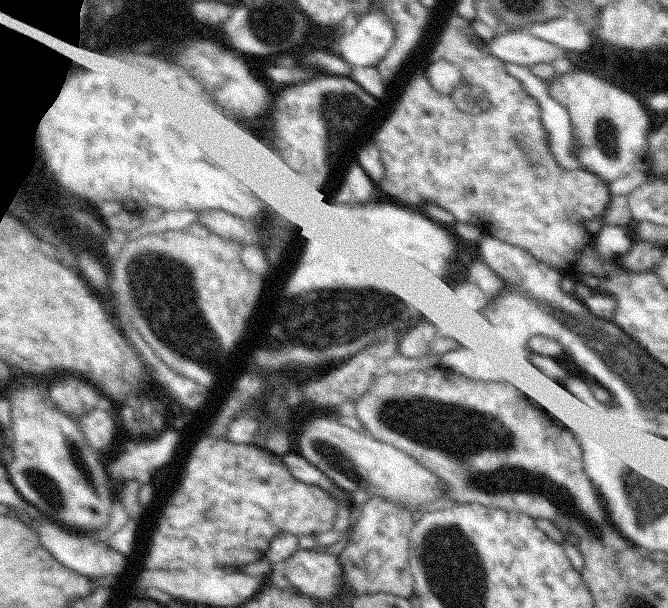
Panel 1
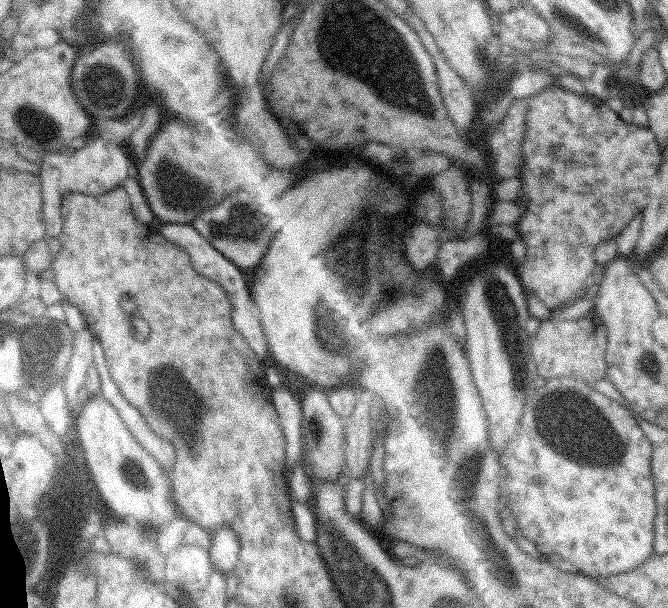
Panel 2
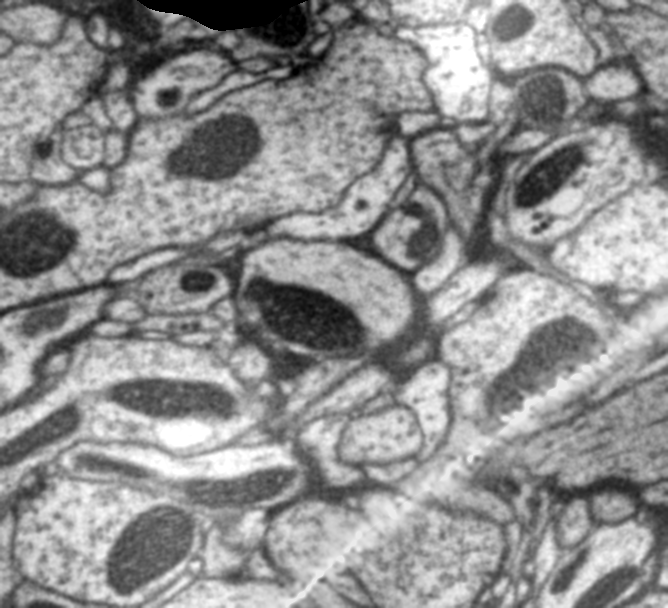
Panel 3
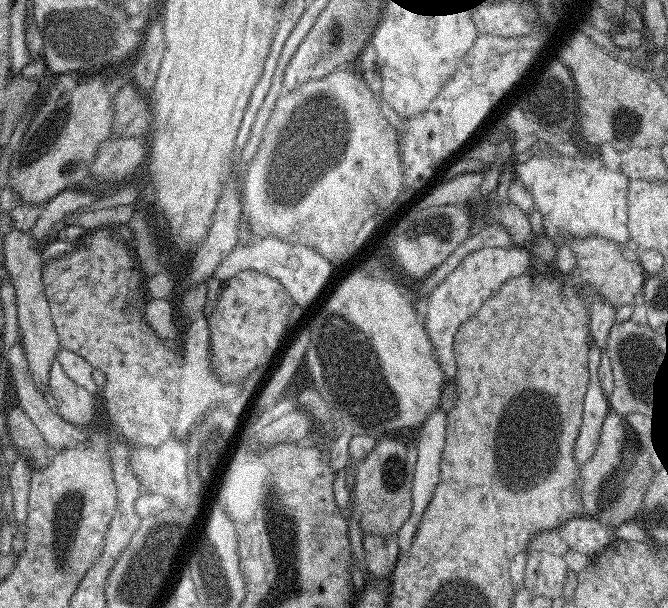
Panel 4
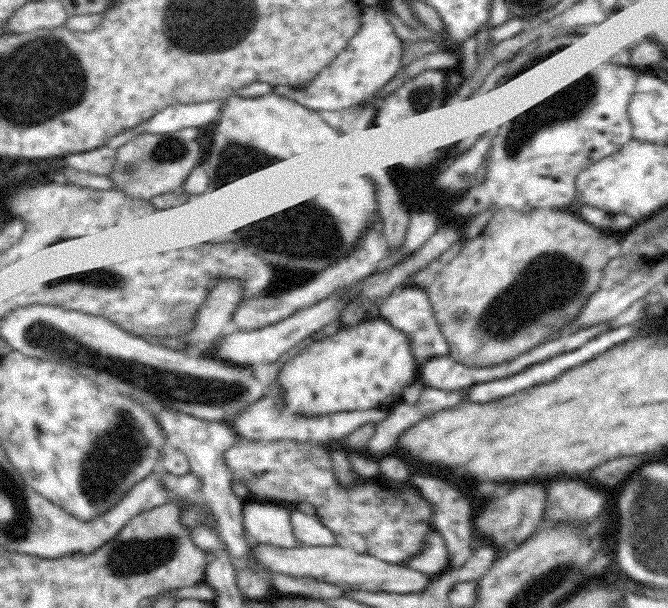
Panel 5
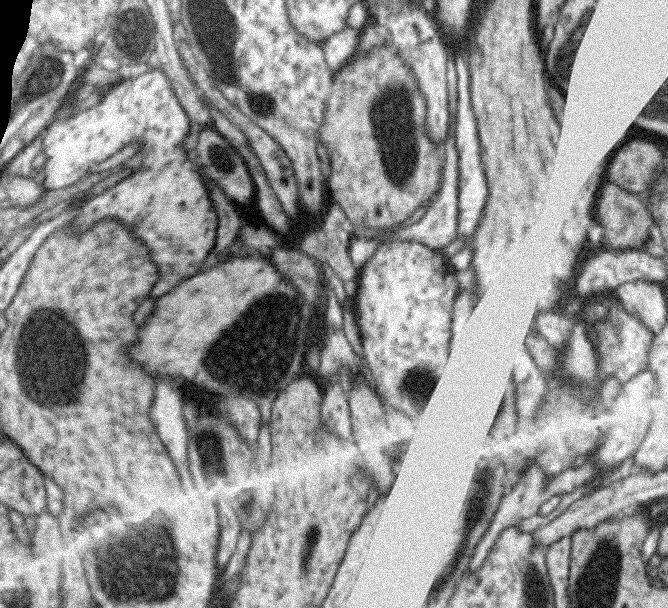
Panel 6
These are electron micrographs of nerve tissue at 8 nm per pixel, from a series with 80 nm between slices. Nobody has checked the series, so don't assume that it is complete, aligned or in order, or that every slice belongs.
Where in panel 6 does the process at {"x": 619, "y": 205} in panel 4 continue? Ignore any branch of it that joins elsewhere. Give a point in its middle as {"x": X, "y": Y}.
{"x": 144, "y": 108}

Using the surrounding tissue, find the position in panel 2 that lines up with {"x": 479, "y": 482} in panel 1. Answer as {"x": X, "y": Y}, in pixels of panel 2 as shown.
{"x": 481, "y": 440}

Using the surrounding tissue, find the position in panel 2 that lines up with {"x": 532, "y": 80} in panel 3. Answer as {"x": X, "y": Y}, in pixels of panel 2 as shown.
{"x": 81, "y": 102}

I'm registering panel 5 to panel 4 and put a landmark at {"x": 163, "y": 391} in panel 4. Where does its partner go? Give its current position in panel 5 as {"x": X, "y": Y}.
{"x": 293, "y": 443}

